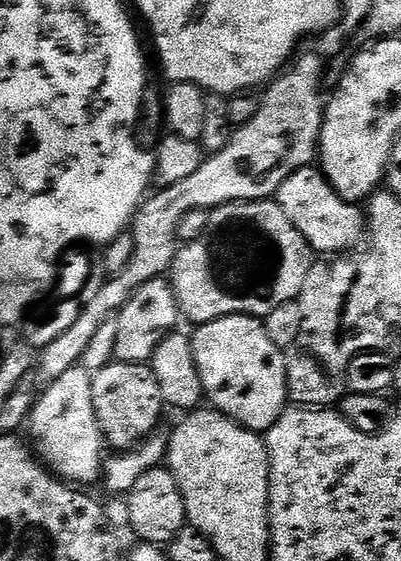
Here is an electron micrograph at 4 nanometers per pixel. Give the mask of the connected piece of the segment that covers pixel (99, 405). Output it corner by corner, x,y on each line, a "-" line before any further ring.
112,362
91,377
93,410
97,414
99,429
103,431
106,447
111,450
134,448
146,436
152,435
165,413
161,386
147,364
121,364

